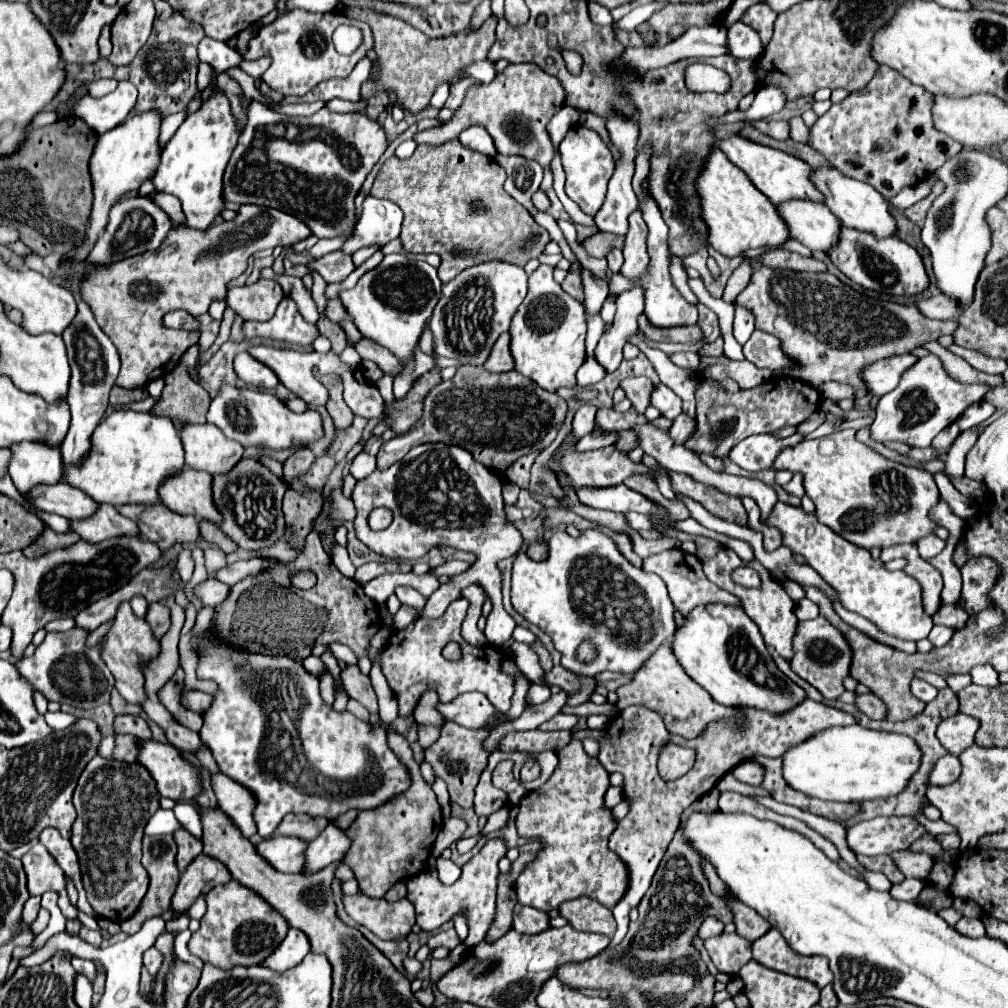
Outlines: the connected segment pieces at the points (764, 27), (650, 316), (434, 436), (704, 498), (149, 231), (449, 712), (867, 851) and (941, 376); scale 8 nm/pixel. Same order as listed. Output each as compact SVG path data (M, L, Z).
M761 2L761 4L751 6L751 8L743 14L741 22L753 26L753 28L761 34L761 40L763 40L763 46L765 46L765 44L769 42L771 34L773 34L773 22L775 22L775 18L777 18L777 12L773 12L773 10L769 8L769 4Z
M649 198L647 204L643 204L643 220L647 222L649 228L649 238L647 238L647 250L649 250L649 274L645 278L645 304L647 304L647 320L655 328L673 328L673 326L689 326L697 324L697 308L689 304L677 288L671 284L667 266L669 266L669 250L667 250L667 224L661 218L661 212L655 204L655 200Z
M459 366L451 380L441 382L427 394L421 422L407 434L399 434L381 446L377 468L389 468L417 444L443 442L469 450L477 462L505 476L505 470L517 458L529 452L541 452L555 440L565 410L567 402L561 396L541 390L519 372L491 374L481 366Z
M669 472L669 476L671 476L671 484L673 484L675 492L681 492L681 494L701 502L711 514L715 514L719 518L725 518L729 522L747 526L747 512L745 512L745 508L743 508L739 498L721 496L721 492L717 492L713 488L707 488L707 486L703 486L699 482L693 482L685 474Z
M131 198L115 204L109 214L109 224L97 238L97 244L89 252L89 262L93 264L111 264L115 260L123 260L147 250L157 250L171 230L171 220L163 210L157 210L157 206L147 198Z
M461 694L447 704L439 704L437 708L447 720L469 730L489 728L503 714L497 712L481 694Z
M879 816L847 828L847 844L855 854L879 856L907 850L927 830L911 816Z
M937 356L919 358L917 364L901 376L899 386L881 396L877 404L877 418L871 424L871 440L877 444L901 440L905 444L925 448L945 426L955 422L967 406L981 402L987 390L989 388L983 384L967 386L949 378Z

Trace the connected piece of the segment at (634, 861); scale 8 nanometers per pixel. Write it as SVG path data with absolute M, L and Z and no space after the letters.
M809 698L783 716L773 716L769 712L745 710L745 708L741 712L749 720L741 728L741 732L733 722L719 722L719 724L715 722L705 730L703 736L695 740L685 740L683 736L675 736L675 744L683 744L685 748L693 748L697 752L695 766L689 770L689 774L681 776L675 782L661 780L657 772L659 752L665 744L671 744L671 734L663 726L663 720L661 716L657 716L657 712L647 710L643 706L629 706L609 722L611 740L601 742L599 762L605 766L607 772L623 774L623 796L629 802L627 816L617 824L615 832L609 838L609 848L627 866L627 890L625 896L613 908L617 932L611 938L609 948L625 938L629 926L629 912L631 908L637 908L637 904L645 896L651 878L657 872L657 866L669 842L673 840L675 830L679 828L681 812L689 808L695 800L699 800L703 794L707 794L727 770L737 766L741 760L749 760L755 752L763 756L783 756L785 748L793 748L793 744L801 744L801 740L815 736L825 728L857 724L857 720L851 714L825 706L821 702L813 702Z

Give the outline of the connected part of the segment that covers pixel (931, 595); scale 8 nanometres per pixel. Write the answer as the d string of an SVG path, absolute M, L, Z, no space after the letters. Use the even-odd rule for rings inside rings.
M915 544L889 546L881 552L881 560L887 562L887 560L893 560L893 558L905 558L907 560L907 566L903 570L921 584L923 608L929 616L933 616L941 606L941 590L943 590L941 574L929 562L925 562L919 556Z

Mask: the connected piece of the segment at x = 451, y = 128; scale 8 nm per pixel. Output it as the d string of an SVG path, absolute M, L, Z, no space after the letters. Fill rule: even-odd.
M511 64L505 68L491 84L479 84L467 90L467 98L457 110L457 114L433 128L415 134L417 144L443 144L445 140L457 138L465 128L481 124L493 138L499 154L525 156L537 160L543 168L551 168L555 158L555 146L549 138L547 124L563 108L565 90L555 76L549 76L543 68L535 64Z

